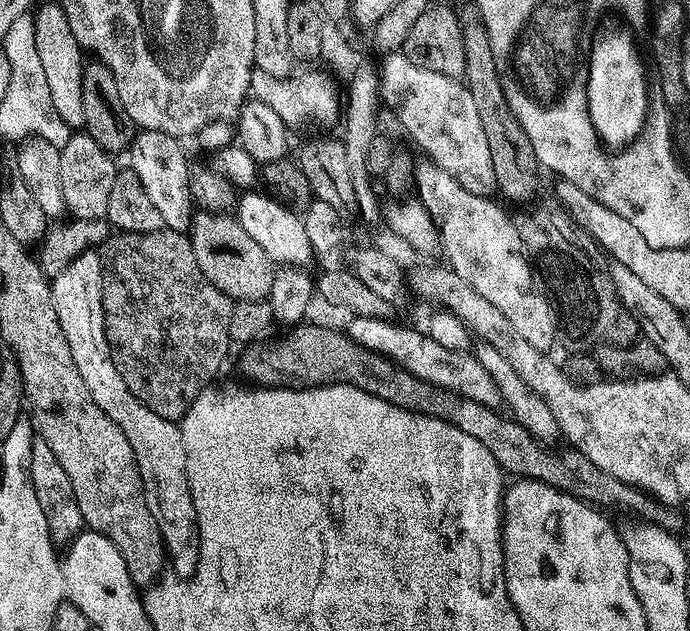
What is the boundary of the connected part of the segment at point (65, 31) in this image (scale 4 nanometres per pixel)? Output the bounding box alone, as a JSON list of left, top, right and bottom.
[33,3,86,130]

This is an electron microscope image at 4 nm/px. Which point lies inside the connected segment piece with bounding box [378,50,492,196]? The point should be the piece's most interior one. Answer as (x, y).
(438, 111)

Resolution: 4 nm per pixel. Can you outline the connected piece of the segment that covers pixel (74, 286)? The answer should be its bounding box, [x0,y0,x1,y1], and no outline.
[51,251,200,578]

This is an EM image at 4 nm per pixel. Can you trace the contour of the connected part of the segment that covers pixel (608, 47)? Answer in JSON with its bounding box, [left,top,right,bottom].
[588,28,650,150]

